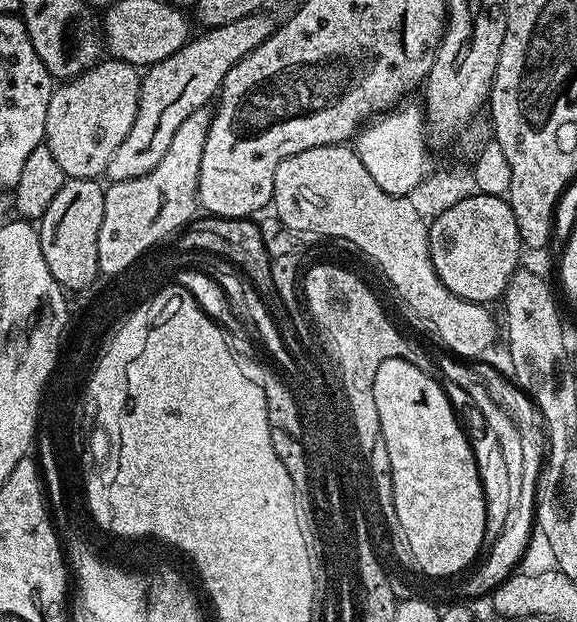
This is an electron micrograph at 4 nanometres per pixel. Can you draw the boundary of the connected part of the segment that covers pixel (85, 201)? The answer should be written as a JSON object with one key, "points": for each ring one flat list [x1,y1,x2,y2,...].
{"points":[[68,178,39,220,37,230,45,263,60,287,67,291,85,289,99,277,97,235,104,216,105,193,99,183,96,178]]}

